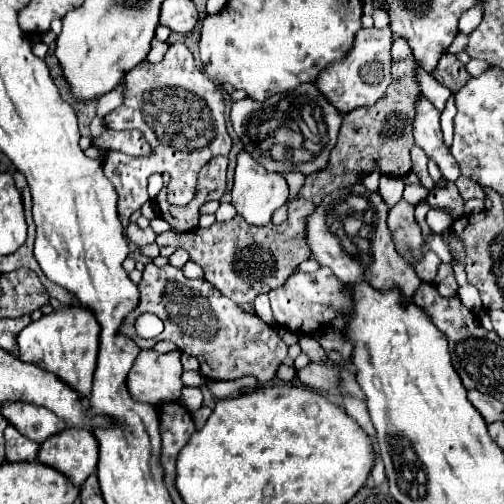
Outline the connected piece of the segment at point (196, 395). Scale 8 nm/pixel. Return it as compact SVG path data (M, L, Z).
M184 387L178 401L184 405L190 413L194 413L202 406L202 392L200 387Z

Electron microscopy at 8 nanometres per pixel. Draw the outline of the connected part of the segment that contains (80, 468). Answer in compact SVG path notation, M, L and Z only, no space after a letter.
M71 427L49 437L41 445L37 459L65 473L75 485L81 485L97 469L97 439L89 429Z

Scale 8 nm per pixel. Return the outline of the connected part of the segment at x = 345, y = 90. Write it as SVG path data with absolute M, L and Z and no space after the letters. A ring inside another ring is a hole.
M389 27L377 29L365 29L359 31L353 39L353 47L349 51L349 55L345 55L345 59L341 59L341 63L331 63L329 67L325 67L325 71L321 71L321 75L317 77L317 87L319 91L341 111L341 113L349 113L355 107L363 107L363 105L373 105L375 101L381 99L381 95L385 93L385 87L391 83L391 43L393 43L393 33Z

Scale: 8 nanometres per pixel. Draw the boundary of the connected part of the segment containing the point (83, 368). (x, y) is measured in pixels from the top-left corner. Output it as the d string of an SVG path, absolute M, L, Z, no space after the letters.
M63 307L55 309L49 315L43 315L39 321L29 323L17 337L19 343L19 359L35 363L51 373L55 373L61 381L71 385L79 395L91 393L91 379L97 363L97 335L101 327L97 327L97 319L93 319L93 311L85 311L85 307Z

